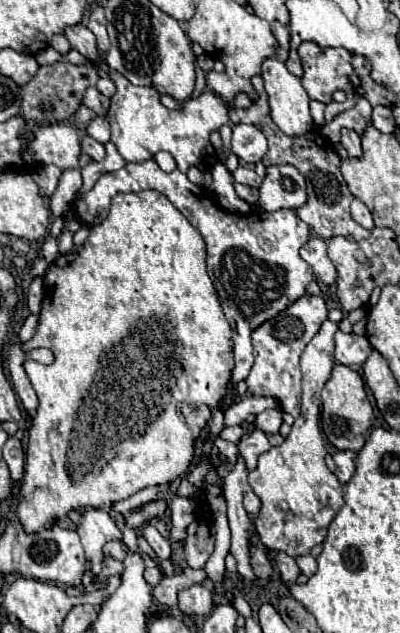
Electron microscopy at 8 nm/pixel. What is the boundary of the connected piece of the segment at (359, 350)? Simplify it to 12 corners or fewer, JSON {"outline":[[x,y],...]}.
{"outline":[[334,333],[336,361],[362,365],[372,345],[366,335]]}

